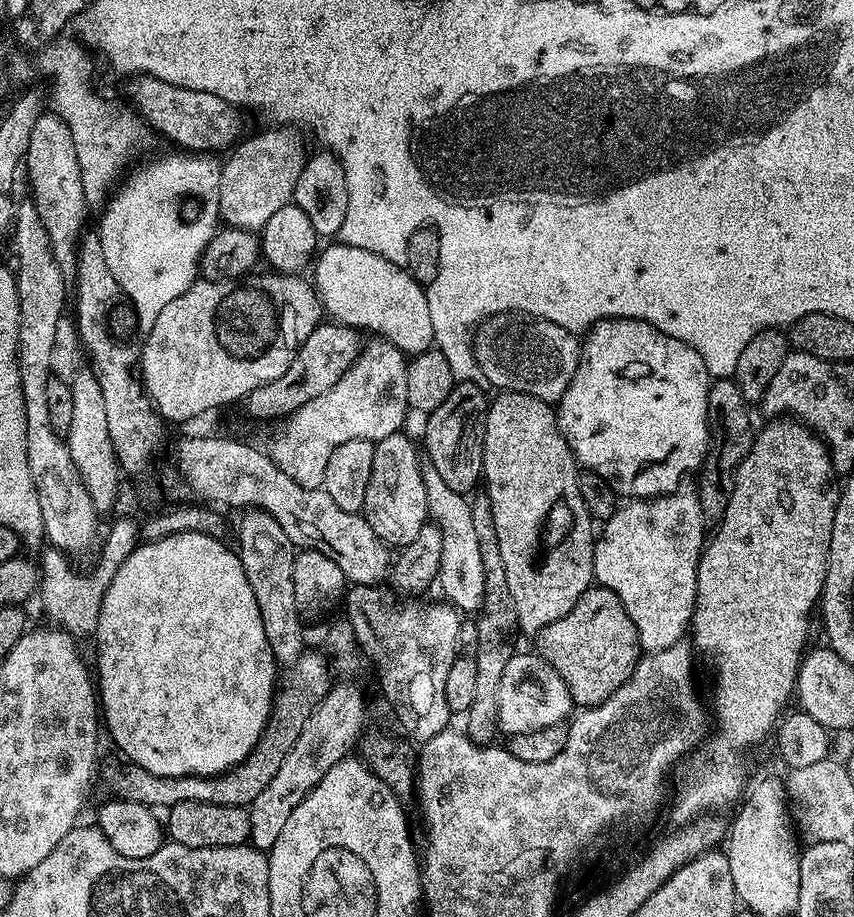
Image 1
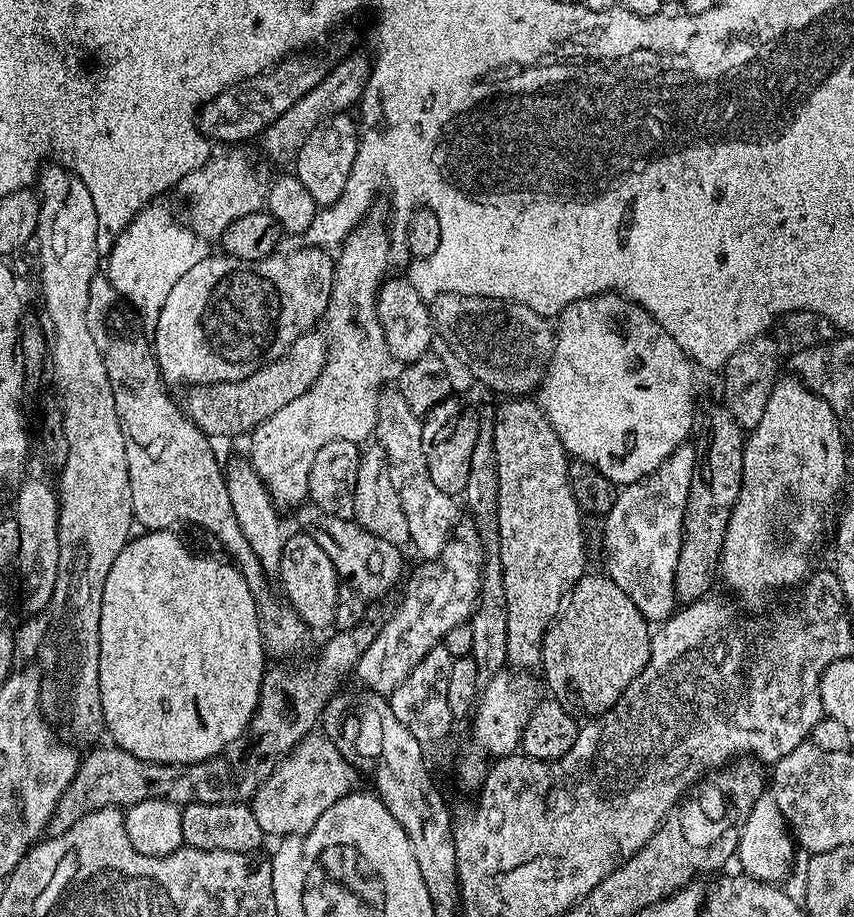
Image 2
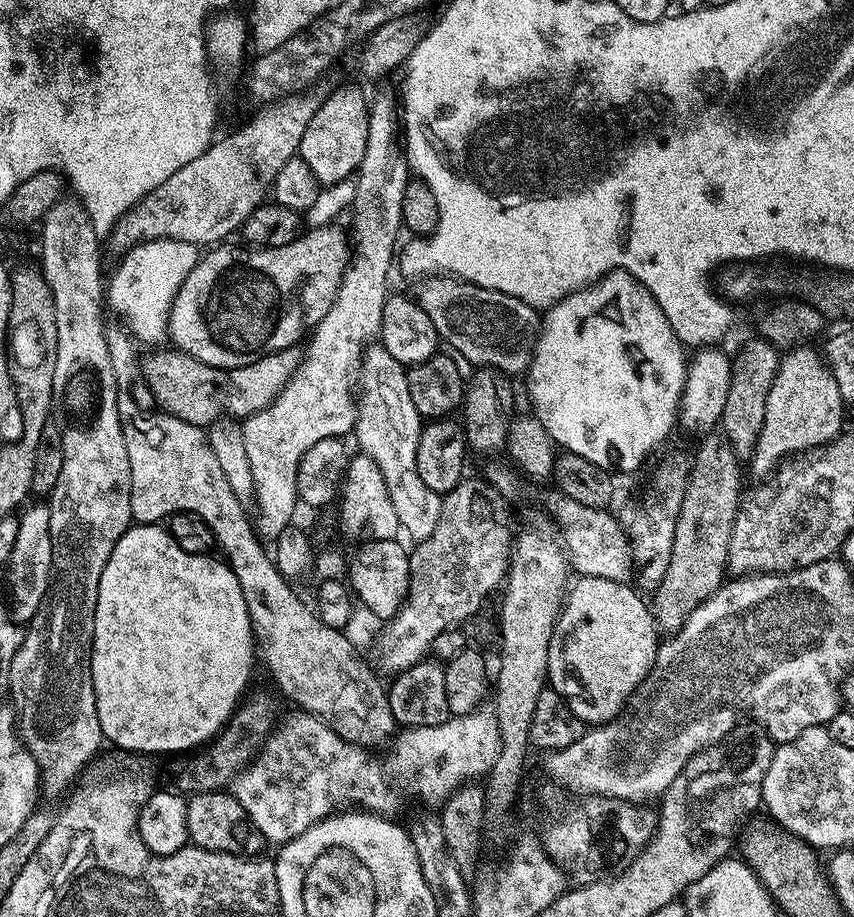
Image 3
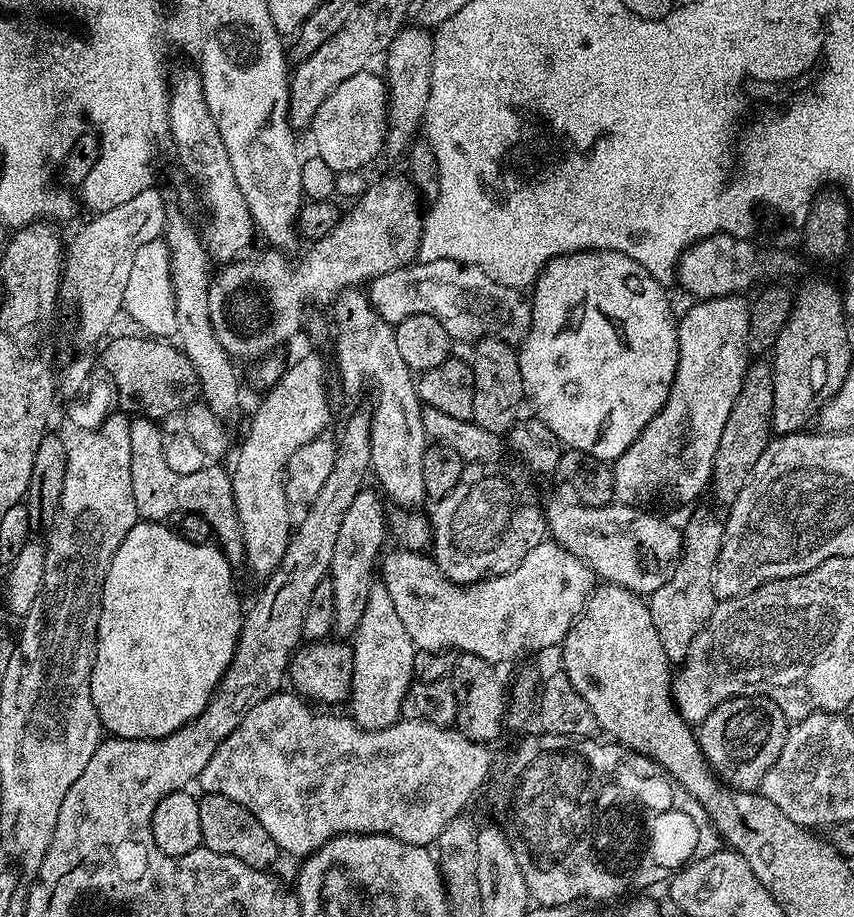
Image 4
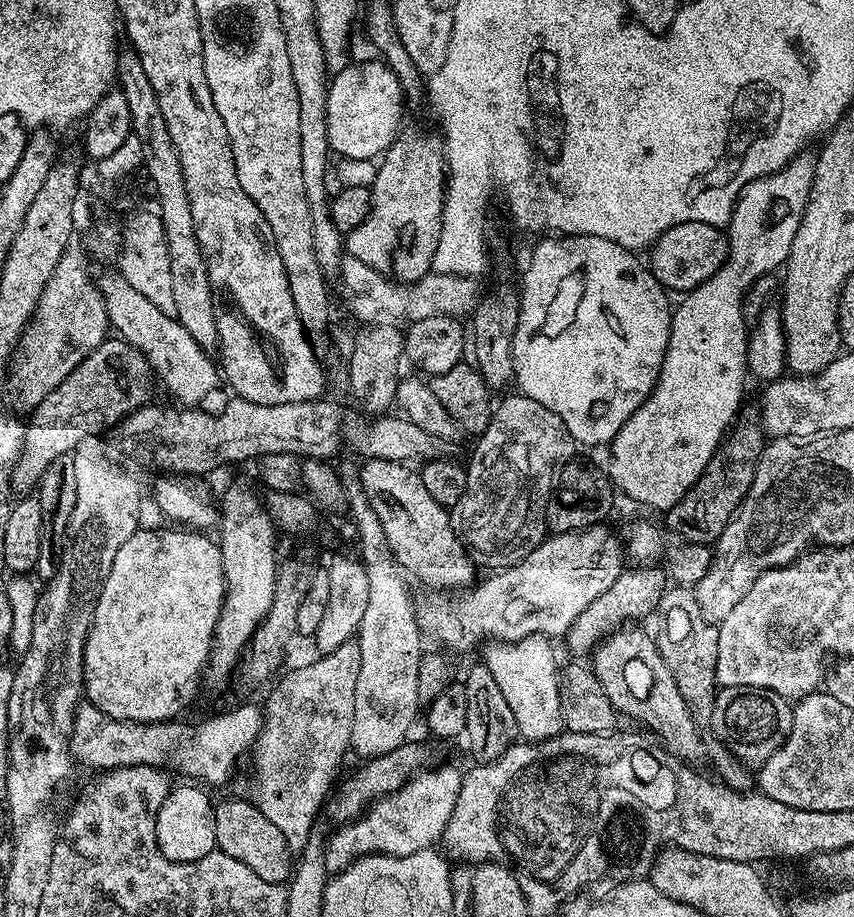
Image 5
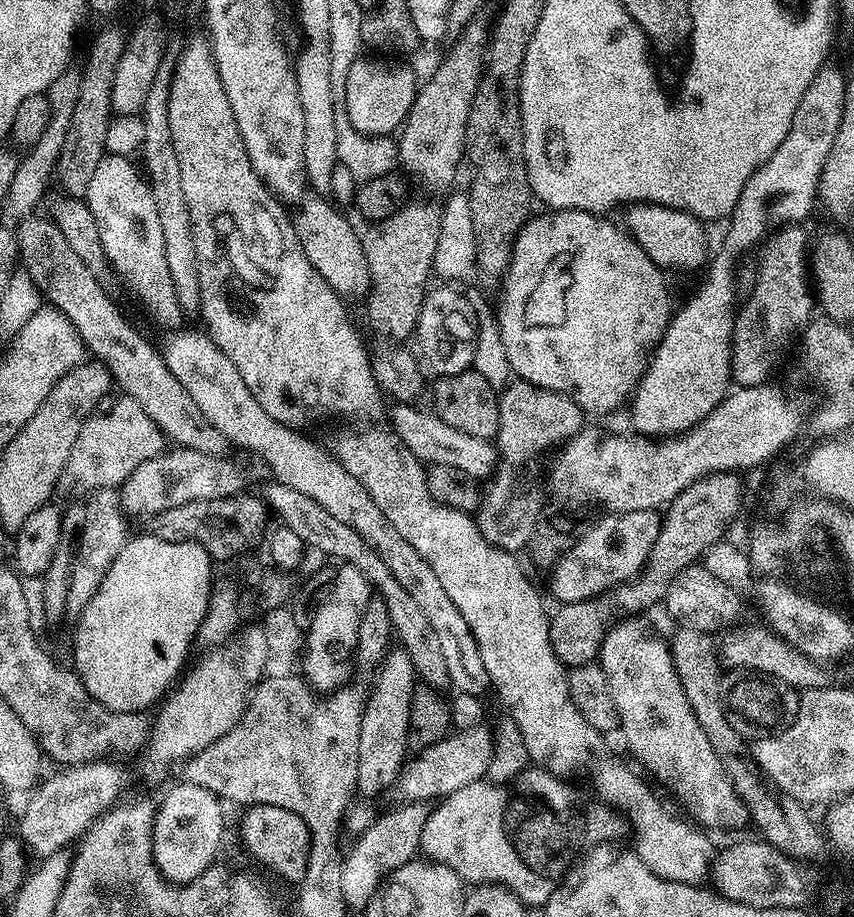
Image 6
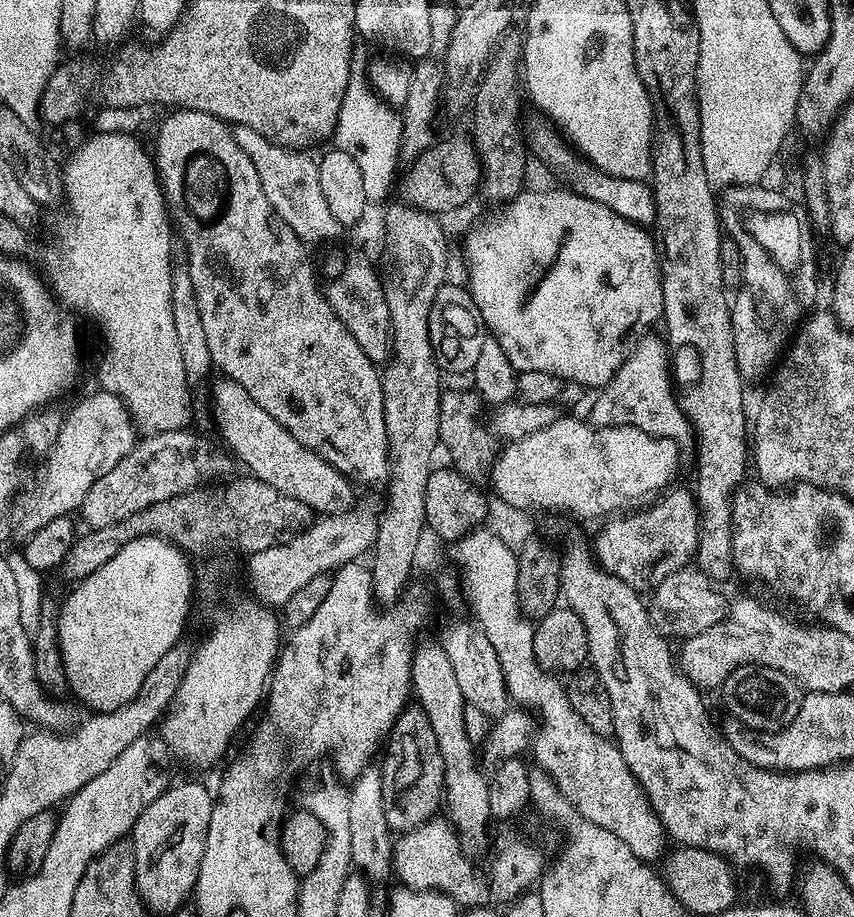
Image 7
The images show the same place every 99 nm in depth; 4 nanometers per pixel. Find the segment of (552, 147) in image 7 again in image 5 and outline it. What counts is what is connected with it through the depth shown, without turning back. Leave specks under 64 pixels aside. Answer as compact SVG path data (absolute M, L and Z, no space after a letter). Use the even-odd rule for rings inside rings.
M682 222L666 230L650 249L652 257L646 260L654 278L669 293L687 294L706 282L720 269L728 257L727 235L717 225L706 222Z

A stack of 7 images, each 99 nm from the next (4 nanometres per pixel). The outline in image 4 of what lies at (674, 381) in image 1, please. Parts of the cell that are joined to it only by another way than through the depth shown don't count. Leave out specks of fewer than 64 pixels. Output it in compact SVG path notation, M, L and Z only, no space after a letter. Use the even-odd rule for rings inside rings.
M610 250L591 252L572 252L568 256L556 256L545 264L544 269L536 278L536 283L531 285L530 303L532 305L532 321L526 338L519 345L520 369L522 382L526 393L527 403L532 403L535 419L540 420L552 433L556 435L561 445L577 452L585 452L594 458L605 462L614 462L625 450L632 445L642 434L642 430L662 410L666 398L672 389L676 377L676 363L678 362L678 323L677 313L672 313L672 304L668 301L665 285L655 280L641 264L634 262L621 252Z

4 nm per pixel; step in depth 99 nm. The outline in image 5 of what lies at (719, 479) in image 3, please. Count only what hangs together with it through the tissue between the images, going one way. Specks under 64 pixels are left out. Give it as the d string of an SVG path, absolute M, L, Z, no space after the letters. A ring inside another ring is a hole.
M672 586L665 591L664 597L660 599L659 616L660 629L654 632L658 654L662 662L666 662L666 670L670 670L670 678L674 678L678 694L682 694L692 715L700 722L711 721L718 691L718 627L701 608L695 591L688 586Z

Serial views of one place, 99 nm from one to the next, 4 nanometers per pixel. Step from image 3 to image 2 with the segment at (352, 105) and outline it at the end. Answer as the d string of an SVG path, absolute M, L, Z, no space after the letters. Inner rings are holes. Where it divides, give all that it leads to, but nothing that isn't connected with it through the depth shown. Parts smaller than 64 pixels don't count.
M348 114L325 120L309 134L308 141L294 157L294 174L309 190L318 206L329 206L338 201L346 187L348 176L356 168L356 151L360 149L361 137L356 136L356 124Z

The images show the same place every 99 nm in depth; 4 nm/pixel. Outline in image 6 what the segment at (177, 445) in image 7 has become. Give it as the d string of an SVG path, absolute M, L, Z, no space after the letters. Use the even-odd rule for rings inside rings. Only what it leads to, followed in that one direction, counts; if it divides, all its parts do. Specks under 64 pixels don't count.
M176 446L165 450L159 456L142 462L128 475L120 485L118 495L120 507L129 517L147 518L162 510L182 506L195 500L221 500L227 496L239 496L245 491L246 482L256 478L263 481L266 468L263 463L236 465L232 460L223 460L220 456L211 456L208 452L199 452L193 446Z

